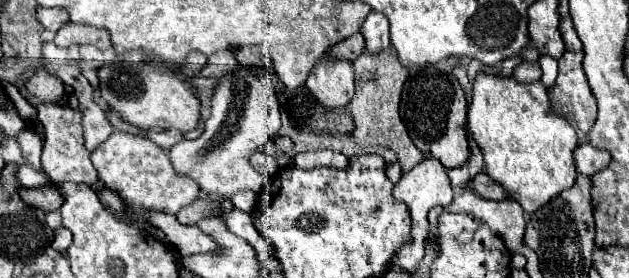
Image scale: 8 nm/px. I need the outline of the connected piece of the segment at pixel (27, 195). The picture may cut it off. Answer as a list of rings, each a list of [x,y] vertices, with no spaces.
[[[19,190],[21,200],[27,206],[35,206],[43,212],[55,212],[61,208],[61,194],[57,194],[57,190]]]

